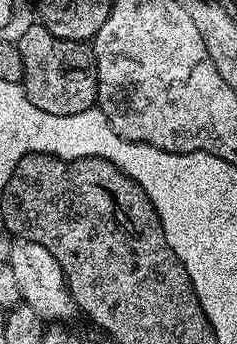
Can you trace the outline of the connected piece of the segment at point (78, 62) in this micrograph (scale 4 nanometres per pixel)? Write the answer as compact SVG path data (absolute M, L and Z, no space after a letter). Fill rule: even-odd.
M30 22L27 33L16 39L23 57L21 83L25 95L39 109L56 115L74 115L97 102L97 66L92 50L85 43L55 37L40 22Z

